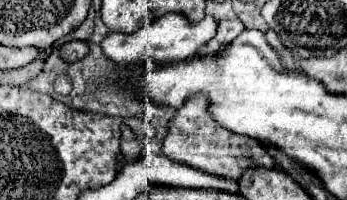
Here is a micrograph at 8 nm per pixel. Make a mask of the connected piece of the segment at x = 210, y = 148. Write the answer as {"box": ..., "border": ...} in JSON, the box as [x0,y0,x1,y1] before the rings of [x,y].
{"box":[164,96,274,180],"border":[[[204,96],[188,98],[184,106],[176,112],[176,116],[170,122],[170,132],[164,140],[164,154],[176,162],[184,162],[198,170],[218,174],[224,178],[234,178],[234,180],[238,180],[244,168],[248,166],[266,166],[266,168],[274,166],[274,158],[260,142],[248,136],[238,136],[212,122],[210,114],[206,112]]]}

